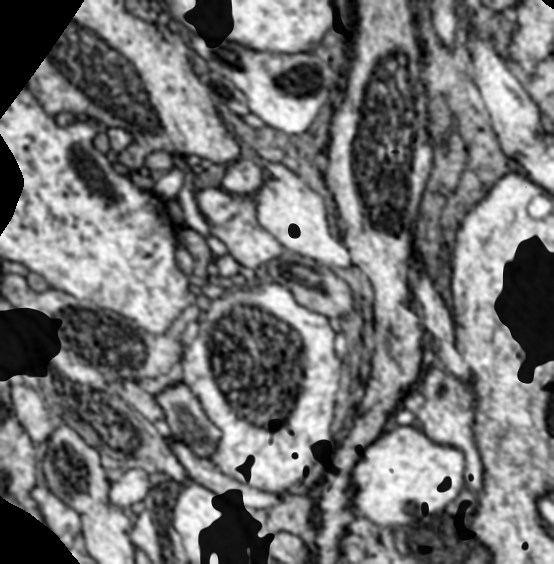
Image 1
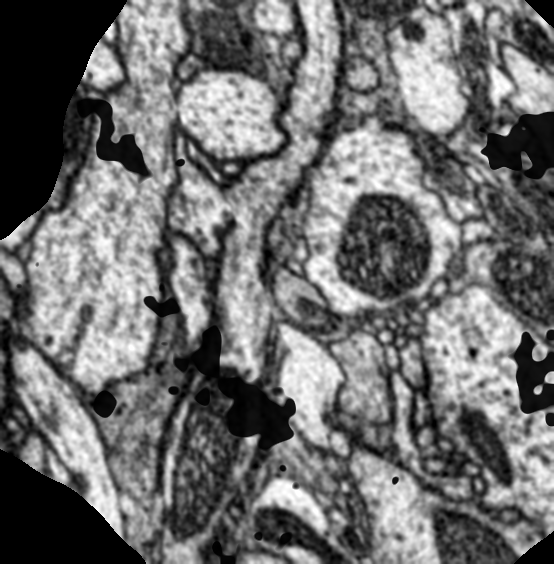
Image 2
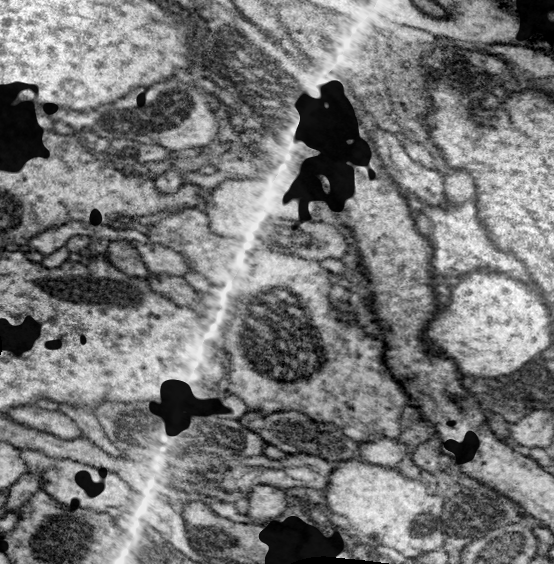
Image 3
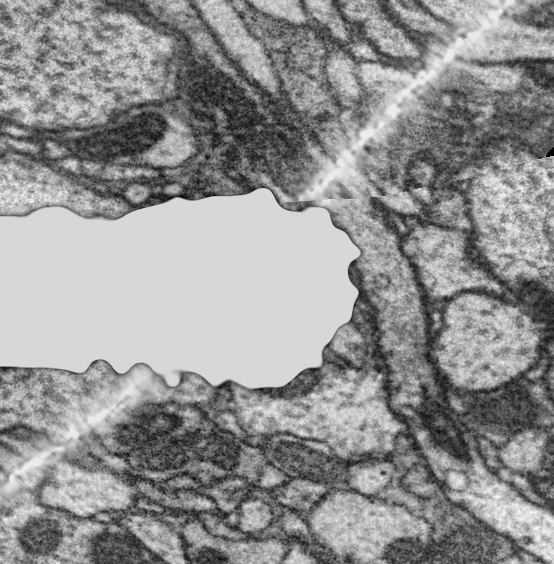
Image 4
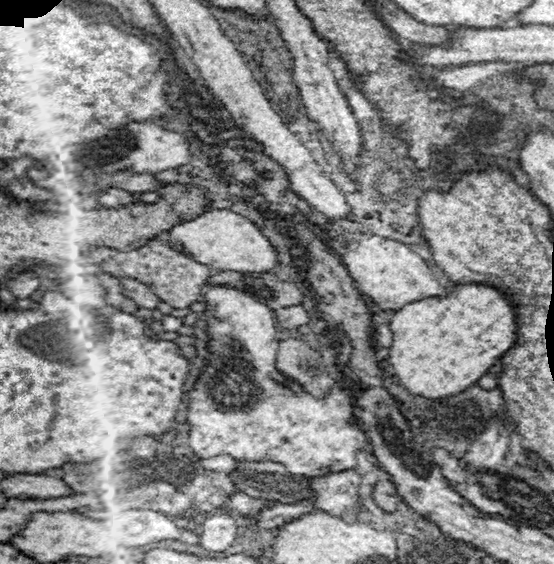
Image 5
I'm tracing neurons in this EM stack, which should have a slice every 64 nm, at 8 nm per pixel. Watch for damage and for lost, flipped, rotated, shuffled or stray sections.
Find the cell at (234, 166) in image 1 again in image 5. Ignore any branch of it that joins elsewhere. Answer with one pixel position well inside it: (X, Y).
(109, 199)

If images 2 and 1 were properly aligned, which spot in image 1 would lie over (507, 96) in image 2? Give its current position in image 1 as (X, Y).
(137, 531)

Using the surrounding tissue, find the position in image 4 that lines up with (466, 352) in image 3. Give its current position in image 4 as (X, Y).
(451, 372)

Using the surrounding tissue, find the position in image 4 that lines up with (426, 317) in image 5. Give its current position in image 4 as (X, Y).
(477, 305)

